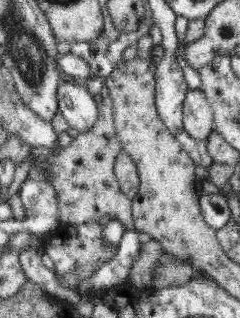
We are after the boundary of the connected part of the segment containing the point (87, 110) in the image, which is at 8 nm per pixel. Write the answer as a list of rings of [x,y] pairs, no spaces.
[[[64,81],[58,84],[56,99],[61,114],[71,128],[88,133],[98,119],[98,104],[87,87]]]

